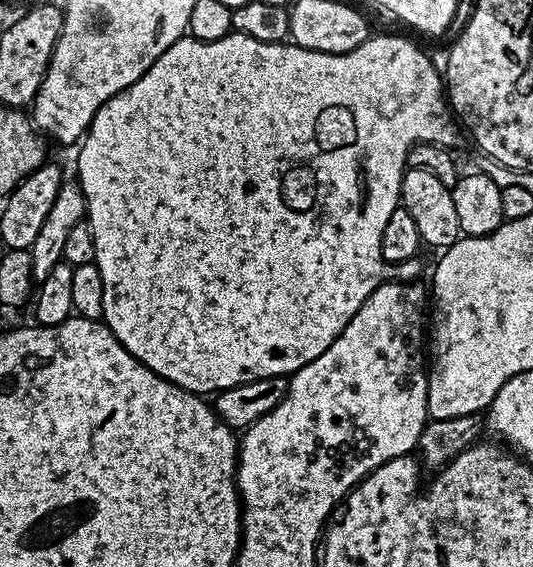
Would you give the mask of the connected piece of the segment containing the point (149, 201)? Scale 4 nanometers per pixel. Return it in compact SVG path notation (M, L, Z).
M234 32L226 34L216 42L202 42L190 36L179 38L169 48L165 48L165 52L161 52L161 56L157 56L155 63L147 69L145 76L141 76L141 80L137 80L132 86L125 88L117 96L113 96L98 110L78 147L80 150L77 180L83 189L83 194L87 197L85 218L93 228L94 263L99 267L101 280L105 284L102 321L107 323L113 336L117 336L120 344L138 362L144 362L153 372L157 372L162 378L168 378L173 384L177 384L182 390L191 391L192 394L211 396L218 391L233 388L237 384L294 374L305 364L317 360L317 356L321 356L321 352L325 352L325 348L329 348L329 344L333 344L333 340L337 340L337 336L347 327L349 320L353 320L353 316L361 308L361 304L365 304L367 297L379 287L380 282L384 281L385 263L381 256L381 232L385 232L385 224L389 220L389 216L393 216L393 212L400 209L399 193L401 192L403 175L408 169L407 154L411 151L411 147L416 144L442 144L448 148L454 147L454 142L459 138L458 129L460 130L460 127L457 125L447 101L445 82L440 71L439 74L435 71L430 56L421 47L414 46L409 39L402 38L399 34L379 34L376 38L375 35L369 36L357 48L350 50L348 54L326 54L287 42L265 44L261 40L253 40L253 36Z

